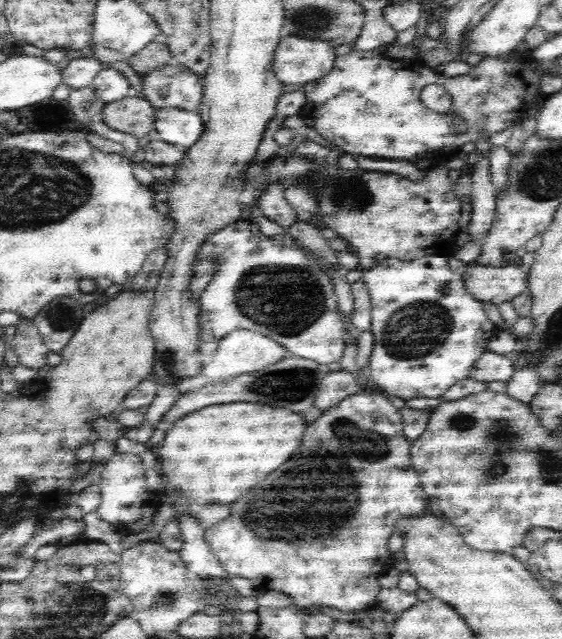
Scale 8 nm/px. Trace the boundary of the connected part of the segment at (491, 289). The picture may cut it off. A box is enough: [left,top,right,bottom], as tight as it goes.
[463,261,529,305]

